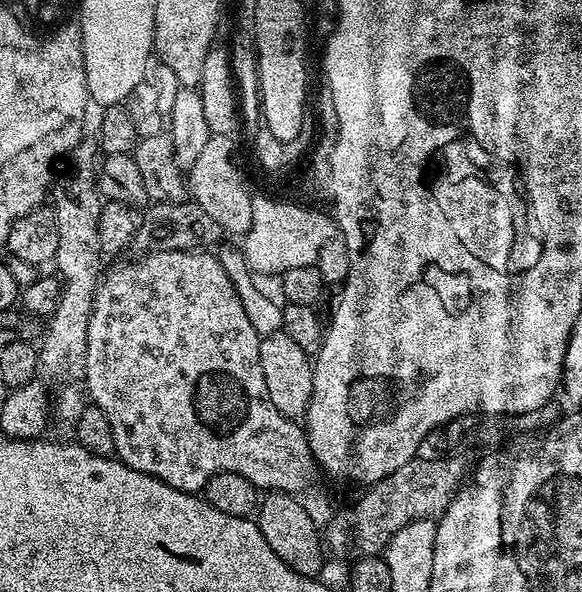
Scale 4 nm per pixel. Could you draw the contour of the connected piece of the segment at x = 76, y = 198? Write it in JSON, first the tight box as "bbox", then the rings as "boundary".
{"bbox":[38,137,102,424],"boundary":[[[81,137],[79,144],[67,155],[63,163],[64,171],[61,174],[59,171],[50,191],[58,224],[58,252],[54,267],[56,266],[55,273],[61,283],[56,307],[47,319],[38,342],[39,373],[49,378],[44,377],[50,383],[50,390],[54,395],[55,421],[57,418],[68,424],[76,423],[86,405],[86,394],[82,389],[86,364],[86,328],[90,324],[96,287],[102,281],[102,255],[98,240],[98,218],[102,205],[98,175],[102,153],[99,141],[95,137],[88,137]]]}

